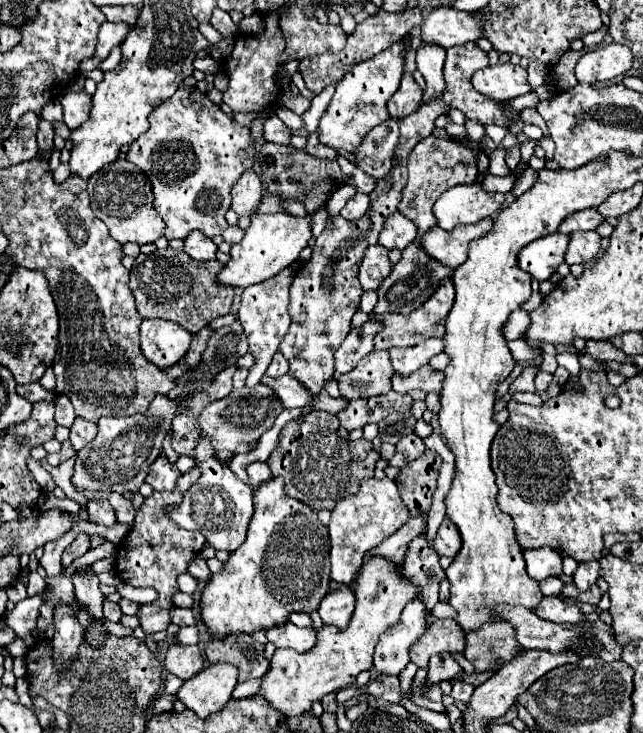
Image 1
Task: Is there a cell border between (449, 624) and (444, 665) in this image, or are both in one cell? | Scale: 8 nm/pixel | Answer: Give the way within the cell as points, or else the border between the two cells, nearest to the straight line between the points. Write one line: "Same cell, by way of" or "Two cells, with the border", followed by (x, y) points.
Two cells, with the border (427, 667), (428, 662), (432, 656), (444, 654), (445, 652), (453, 654)

